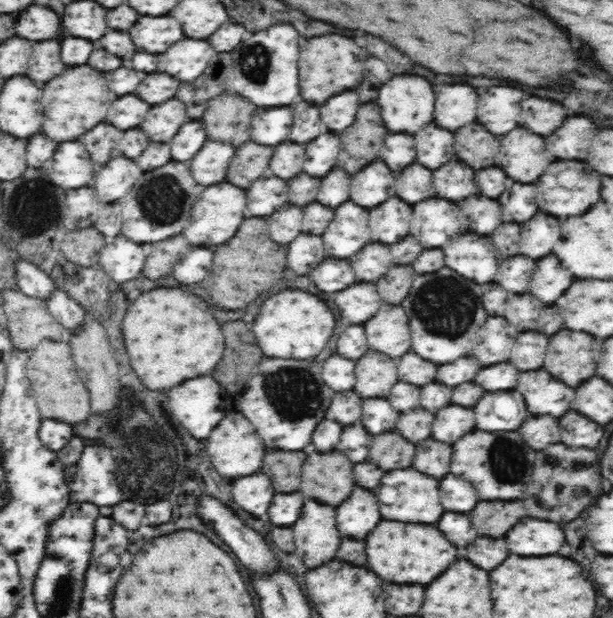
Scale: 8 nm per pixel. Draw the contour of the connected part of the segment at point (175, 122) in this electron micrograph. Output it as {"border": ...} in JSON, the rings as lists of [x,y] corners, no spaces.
{"border":[[[171,98],[159,106],[153,106],[147,112],[147,116],[139,128],[143,128],[143,132],[151,140],[169,142],[175,136],[175,132],[181,128],[181,124],[187,120],[189,118],[185,116],[185,106],[179,100]]]}

